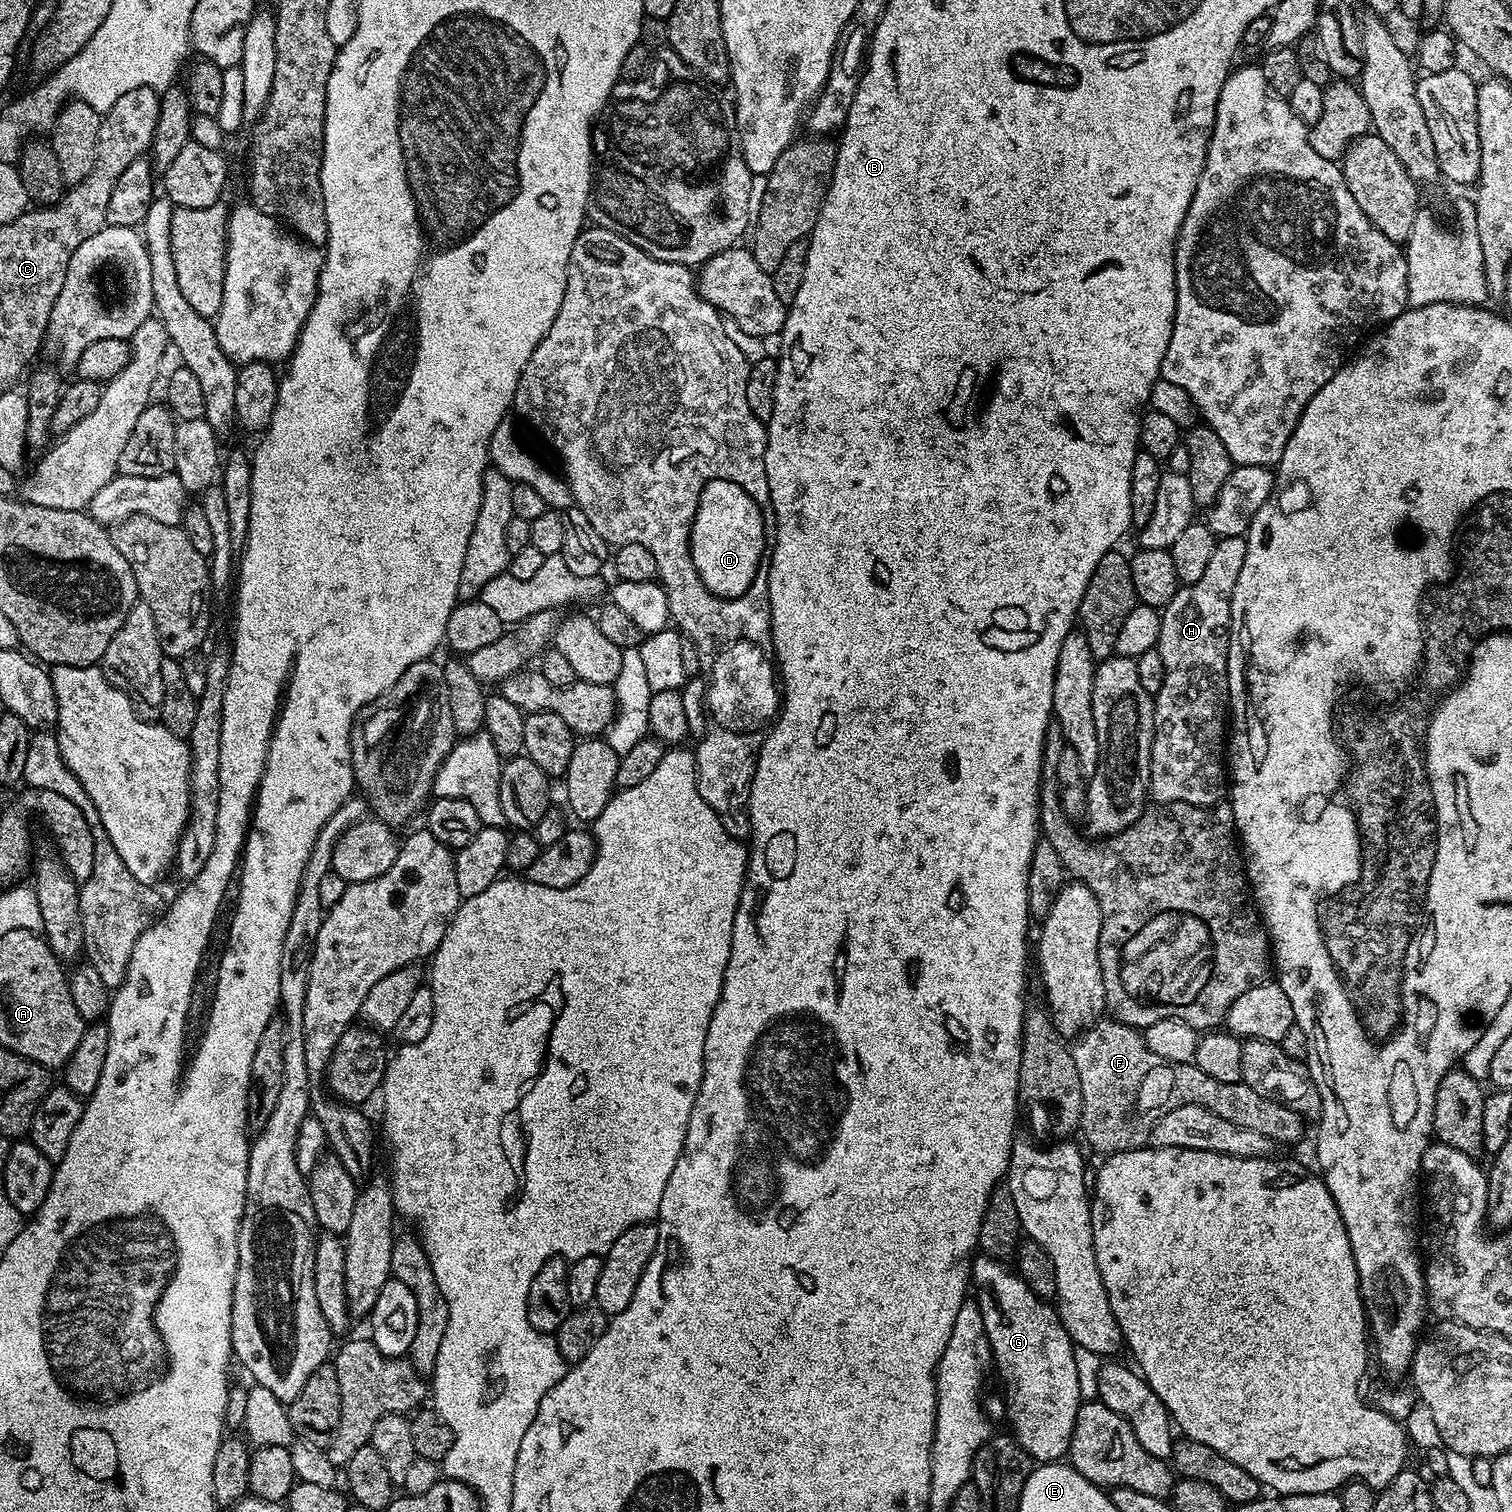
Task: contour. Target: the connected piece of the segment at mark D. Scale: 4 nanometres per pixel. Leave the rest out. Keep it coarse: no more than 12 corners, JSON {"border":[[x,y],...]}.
{"border":[[712,484],[694,558],[718,594],[740,594],[776,544],[770,490]]}

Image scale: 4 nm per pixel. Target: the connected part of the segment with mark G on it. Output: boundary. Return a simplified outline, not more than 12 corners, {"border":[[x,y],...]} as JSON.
{"border":[[980,1254],[970,1280],[1011,1435],[1060,1462],[1082,1403],[1060,1313]]}

